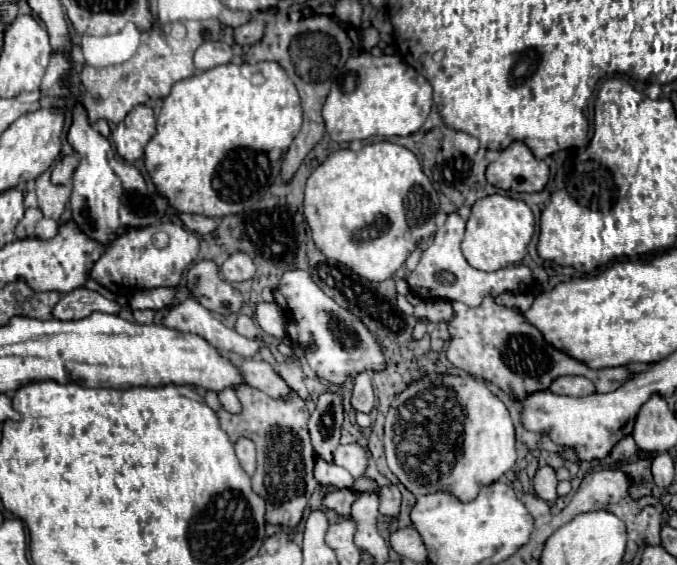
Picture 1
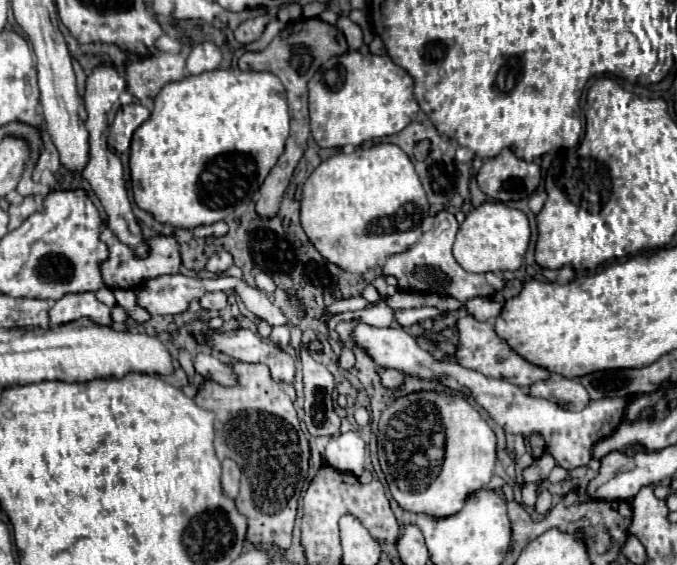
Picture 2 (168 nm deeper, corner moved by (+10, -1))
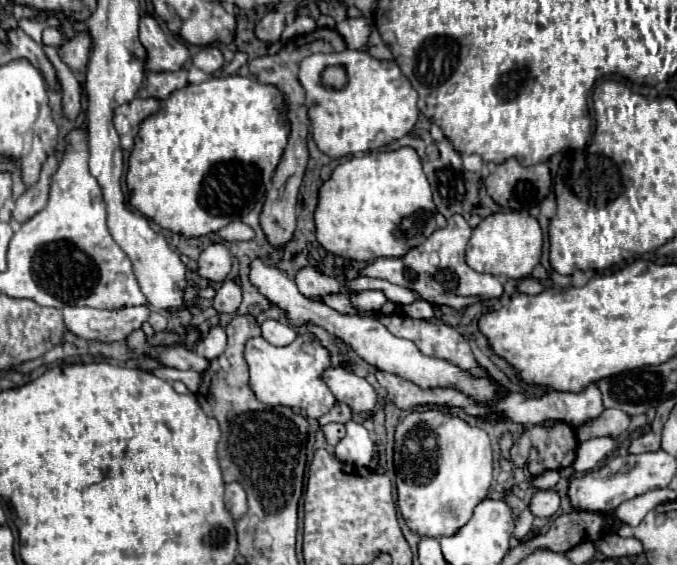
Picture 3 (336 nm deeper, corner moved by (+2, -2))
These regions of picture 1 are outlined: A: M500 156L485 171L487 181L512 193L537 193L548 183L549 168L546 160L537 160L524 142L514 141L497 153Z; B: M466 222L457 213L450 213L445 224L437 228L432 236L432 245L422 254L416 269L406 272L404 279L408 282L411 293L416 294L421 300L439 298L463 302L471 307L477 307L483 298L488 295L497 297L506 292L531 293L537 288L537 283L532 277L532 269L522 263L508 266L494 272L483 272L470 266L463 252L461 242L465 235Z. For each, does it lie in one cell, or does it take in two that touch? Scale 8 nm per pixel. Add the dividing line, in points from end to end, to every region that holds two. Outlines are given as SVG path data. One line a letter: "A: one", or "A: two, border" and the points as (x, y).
A: one
B: one

